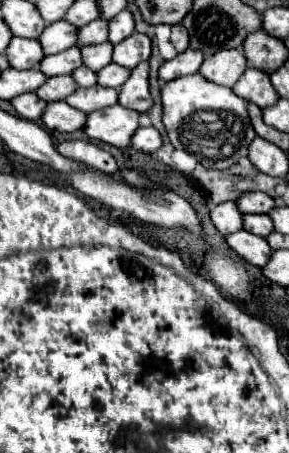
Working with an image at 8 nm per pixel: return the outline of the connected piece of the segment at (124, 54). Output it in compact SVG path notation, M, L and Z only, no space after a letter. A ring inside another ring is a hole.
M134 32L132 36L128 36L122 44L114 46L114 54L112 54L112 62L118 66L124 66L128 70L136 68L140 62L150 58L150 48L152 40L146 34L138 34Z

